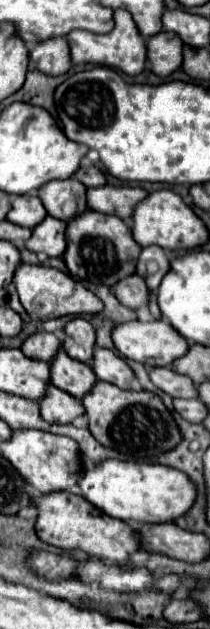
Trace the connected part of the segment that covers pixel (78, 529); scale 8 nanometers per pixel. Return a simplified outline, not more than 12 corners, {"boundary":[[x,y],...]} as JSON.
{"boundary":[[82,496],[34,498],[36,534],[112,564],[140,550],[136,530]]}

